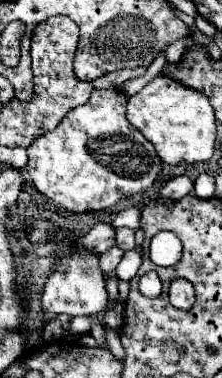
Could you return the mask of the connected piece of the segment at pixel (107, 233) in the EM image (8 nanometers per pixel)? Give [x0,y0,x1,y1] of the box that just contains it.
[77,223,115,253]

